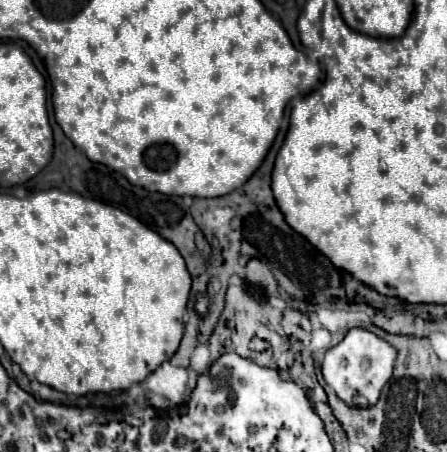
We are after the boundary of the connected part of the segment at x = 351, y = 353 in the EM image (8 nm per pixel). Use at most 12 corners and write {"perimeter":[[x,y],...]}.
{"perimeter":[[365,328],[327,350],[325,382],[349,406],[373,406],[397,350]]}

